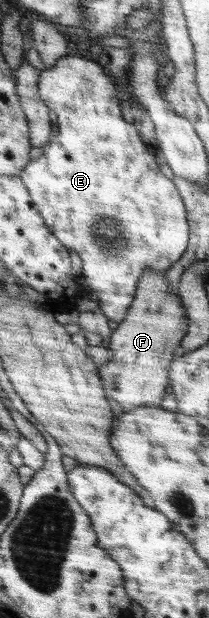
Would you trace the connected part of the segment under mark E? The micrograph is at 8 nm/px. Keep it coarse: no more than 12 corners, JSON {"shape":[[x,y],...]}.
{"shape":[[60,57],[22,178],[122,323],[186,209],[102,67]]}

